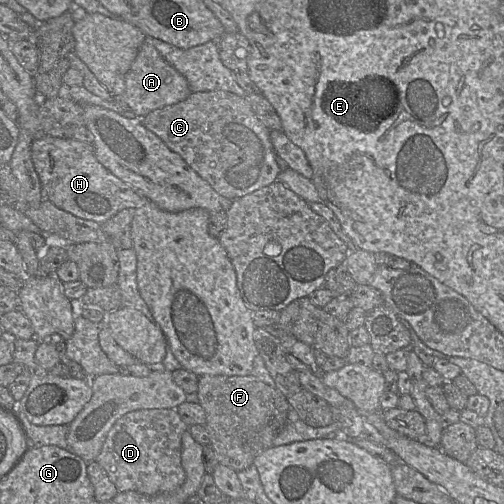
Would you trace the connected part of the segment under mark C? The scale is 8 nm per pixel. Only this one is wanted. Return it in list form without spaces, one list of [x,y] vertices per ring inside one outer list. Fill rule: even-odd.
[[[223,90],[192,92],[185,100],[155,109],[142,119],[144,126],[156,134],[221,196],[236,199],[276,181],[281,168],[270,139],[270,130],[257,118],[247,96]]]

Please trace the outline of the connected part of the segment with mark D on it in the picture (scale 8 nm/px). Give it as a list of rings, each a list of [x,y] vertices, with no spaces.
[[[141,409],[129,412],[112,426],[96,461],[107,472],[118,492],[136,491],[147,496],[155,496],[175,491],[186,477],[181,464],[181,451],[182,435],[188,429],[176,409]]]

